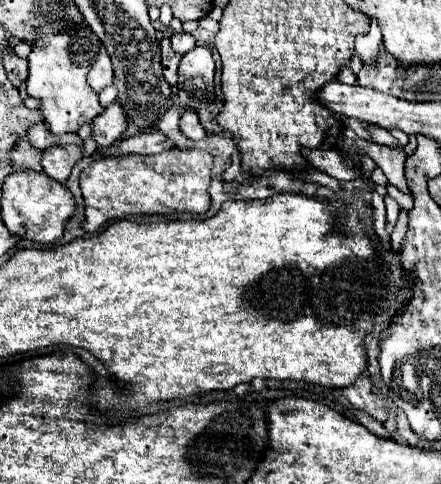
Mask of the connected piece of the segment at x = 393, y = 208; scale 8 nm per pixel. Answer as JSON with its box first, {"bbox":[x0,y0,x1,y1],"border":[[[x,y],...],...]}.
{"bbox":[385,196,401,234],"border":[[[385,196],[385,206],[387,206],[387,232],[391,234],[393,228],[395,228],[395,222],[397,222],[397,216],[399,216],[401,208],[391,196]]]}

